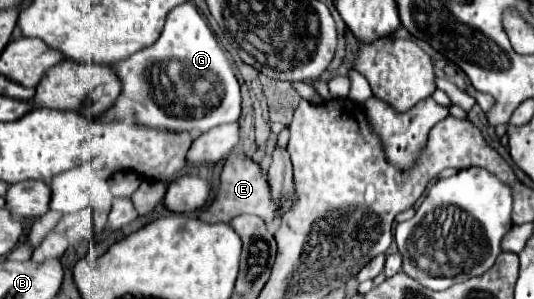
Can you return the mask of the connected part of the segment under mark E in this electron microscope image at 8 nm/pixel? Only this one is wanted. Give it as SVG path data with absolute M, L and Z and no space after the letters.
M231 153L227 157L227 163L225 163L223 171L221 171L221 187L217 191L217 197L209 205L209 209L201 213L201 219L207 221L207 223L219 223L219 221L229 223L233 217L237 217L241 213L259 215L261 219L265 219L269 223L269 221L273 221L275 205L271 201L269 185L265 181L263 173L261 173L261 167L243 153Z

